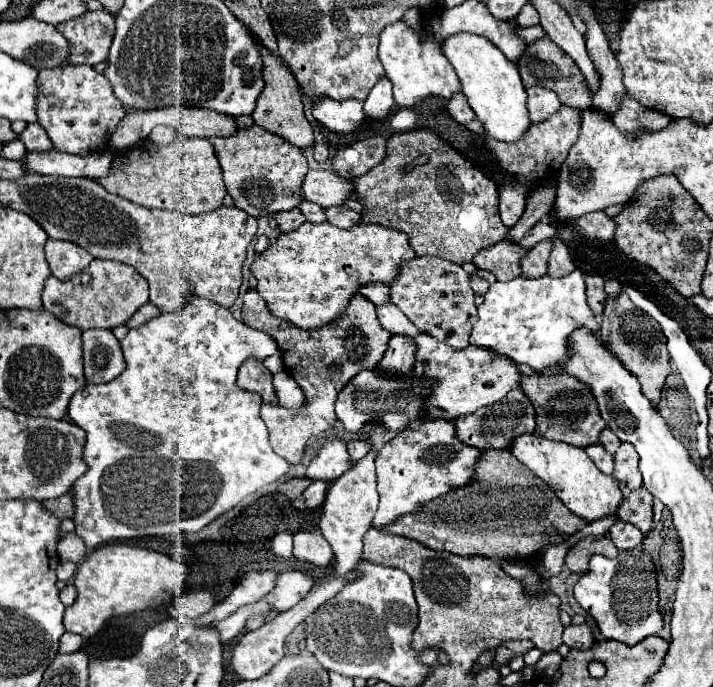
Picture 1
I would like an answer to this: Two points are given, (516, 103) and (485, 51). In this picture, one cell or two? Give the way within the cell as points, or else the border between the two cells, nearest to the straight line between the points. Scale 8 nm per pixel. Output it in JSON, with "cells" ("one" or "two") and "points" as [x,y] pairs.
{"cells":"one","points":[[498,83]]}

